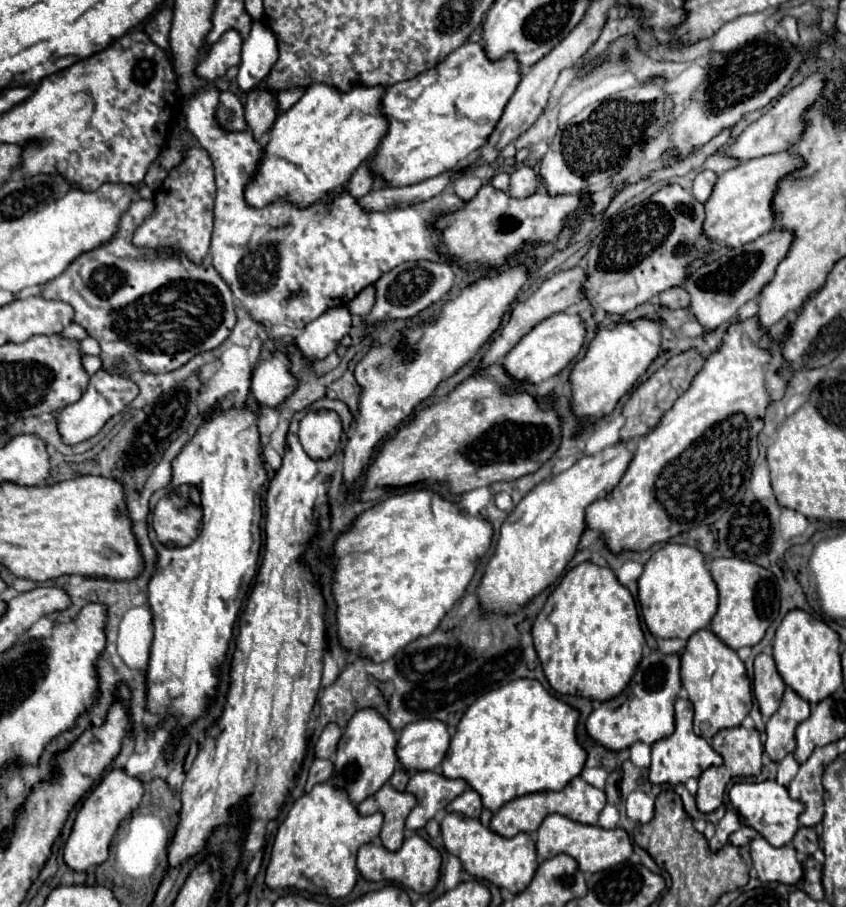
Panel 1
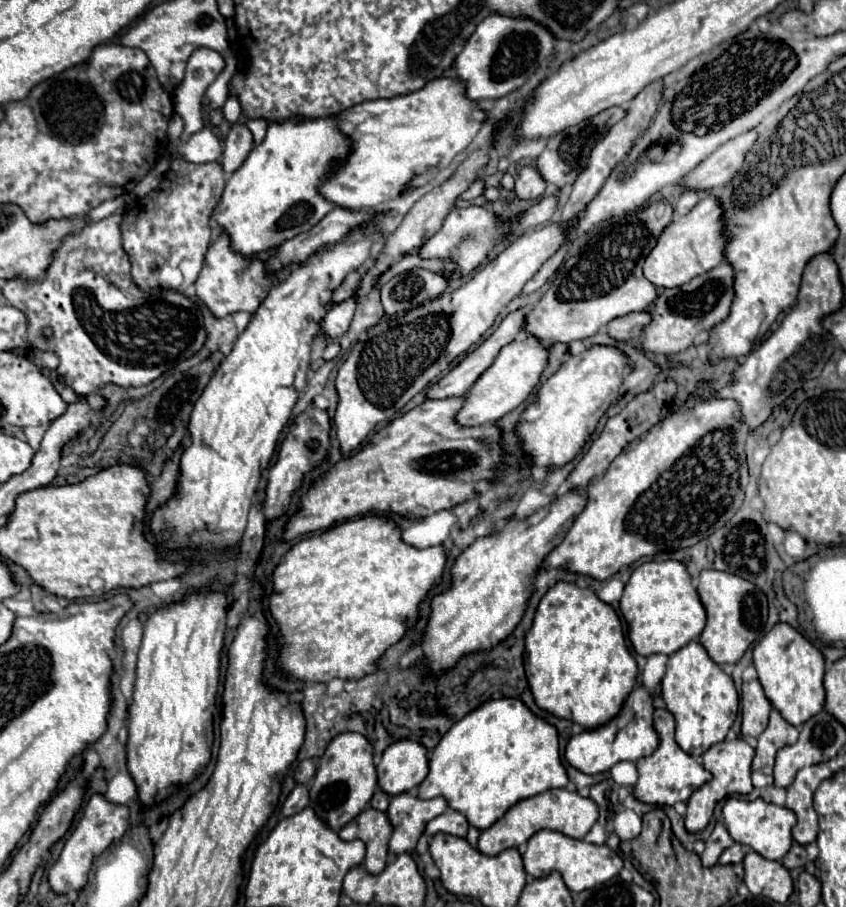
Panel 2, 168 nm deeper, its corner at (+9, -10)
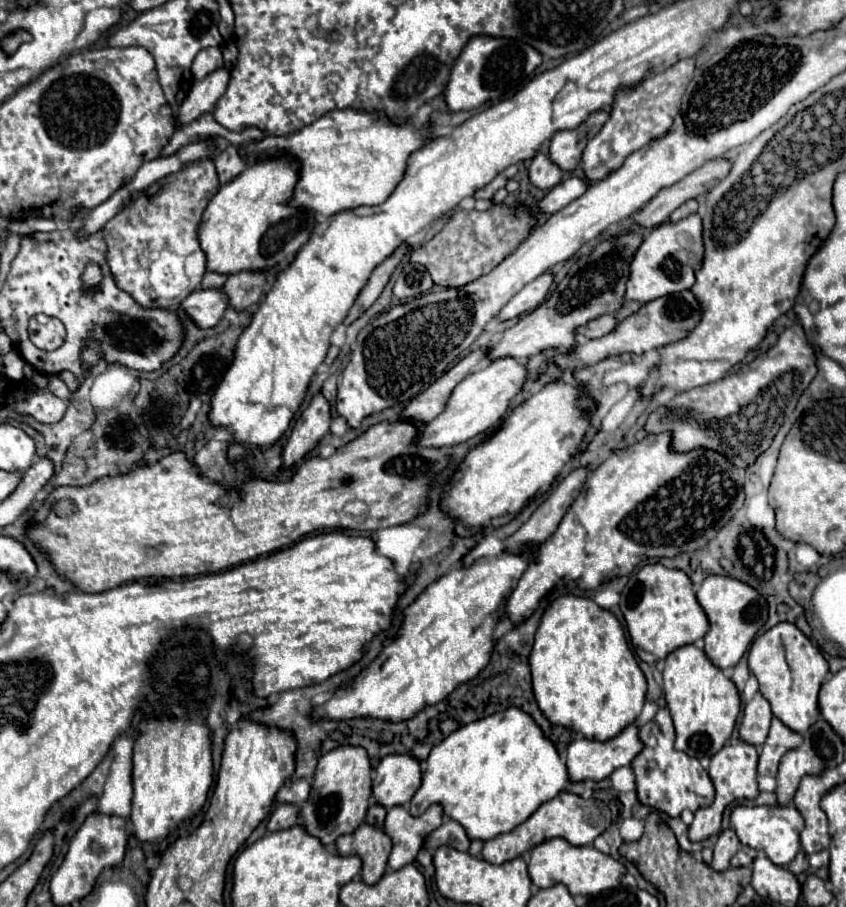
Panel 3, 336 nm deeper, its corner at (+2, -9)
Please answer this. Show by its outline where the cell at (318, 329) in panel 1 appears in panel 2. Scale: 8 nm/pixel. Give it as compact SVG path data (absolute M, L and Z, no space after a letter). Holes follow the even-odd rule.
M351 297L339 305L333 305L327 315L323 317L321 321L321 335L325 339L337 339L341 337L347 329L349 329L349 323L353 319L353 313L355 313L355 305L357 305L357 299Z

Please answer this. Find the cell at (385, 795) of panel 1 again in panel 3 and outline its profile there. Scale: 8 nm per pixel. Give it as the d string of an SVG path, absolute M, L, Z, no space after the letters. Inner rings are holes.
M362 824L356 832L340 836L336 840L338 856L358 856L362 860L364 884L376 884L386 870L386 862L392 850L392 840L370 824Z

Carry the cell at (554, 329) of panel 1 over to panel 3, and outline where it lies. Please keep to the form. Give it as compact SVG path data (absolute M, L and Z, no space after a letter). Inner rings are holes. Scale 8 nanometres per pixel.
M496 360L494 364L488 364L468 374L448 396L442 414L438 414L424 426L424 432L416 444L428 448L456 446L460 442L474 438L476 434L482 434L498 426L508 412L510 400L522 390L524 378L526 378L526 366L520 360Z

